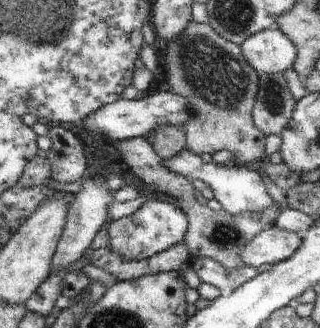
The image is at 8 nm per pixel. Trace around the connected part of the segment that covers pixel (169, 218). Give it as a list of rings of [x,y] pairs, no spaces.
[[[163,200],[146,201],[135,213],[106,225],[110,234],[110,248],[125,261],[143,261],[182,243],[187,234],[188,220],[174,204]]]

